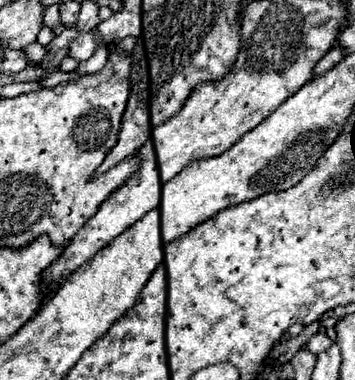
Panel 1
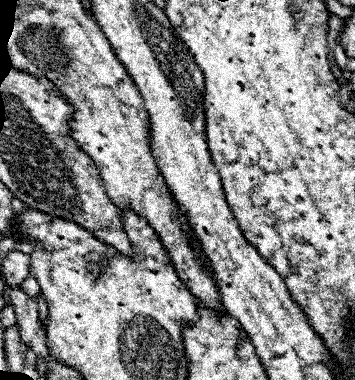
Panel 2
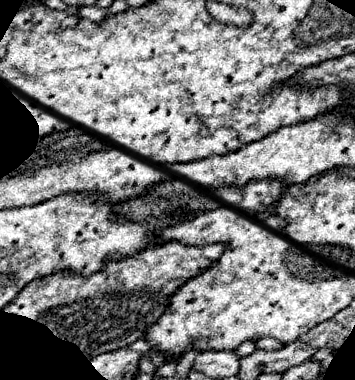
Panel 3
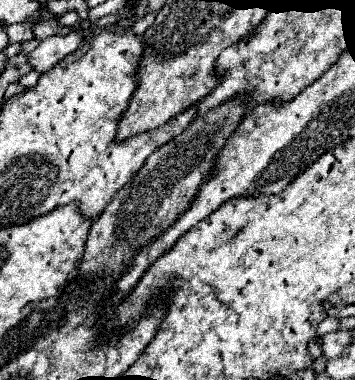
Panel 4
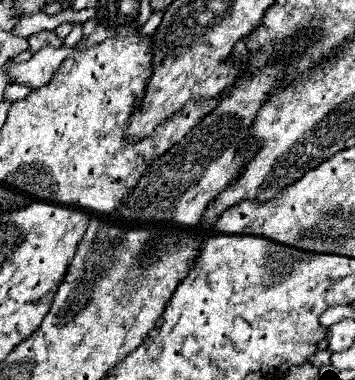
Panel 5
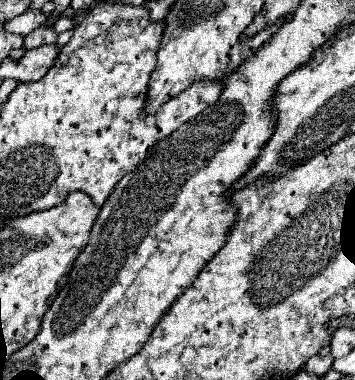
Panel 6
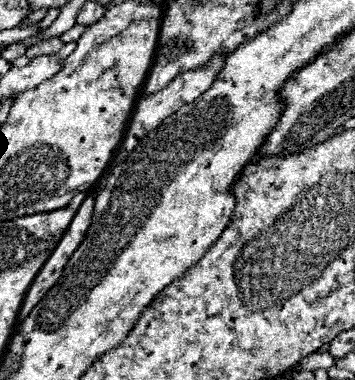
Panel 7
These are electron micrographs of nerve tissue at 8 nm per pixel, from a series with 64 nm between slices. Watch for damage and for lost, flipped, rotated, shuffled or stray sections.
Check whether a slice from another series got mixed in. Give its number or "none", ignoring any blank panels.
none

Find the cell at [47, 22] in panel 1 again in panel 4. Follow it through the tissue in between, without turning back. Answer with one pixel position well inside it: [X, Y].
[20, 33]

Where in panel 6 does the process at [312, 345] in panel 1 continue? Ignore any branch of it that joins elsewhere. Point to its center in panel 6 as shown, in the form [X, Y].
[345, 341]

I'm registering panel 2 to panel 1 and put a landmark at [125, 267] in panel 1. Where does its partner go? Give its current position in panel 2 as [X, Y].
[239, 267]

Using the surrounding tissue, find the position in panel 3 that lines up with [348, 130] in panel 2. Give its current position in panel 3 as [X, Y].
[164, 17]

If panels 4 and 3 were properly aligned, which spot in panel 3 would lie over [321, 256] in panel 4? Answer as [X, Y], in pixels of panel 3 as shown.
[80, 72]

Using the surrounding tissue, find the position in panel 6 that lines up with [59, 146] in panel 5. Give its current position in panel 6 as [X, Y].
[60, 132]

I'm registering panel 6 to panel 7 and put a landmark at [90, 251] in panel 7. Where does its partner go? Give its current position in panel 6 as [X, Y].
[98, 254]

